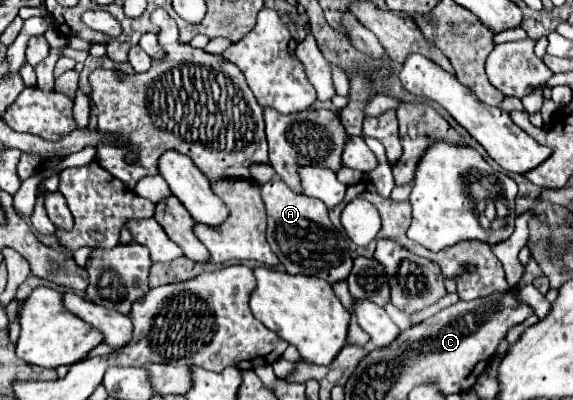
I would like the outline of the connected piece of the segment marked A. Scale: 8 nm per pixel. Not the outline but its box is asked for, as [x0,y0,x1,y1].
[260,178,352,284]

